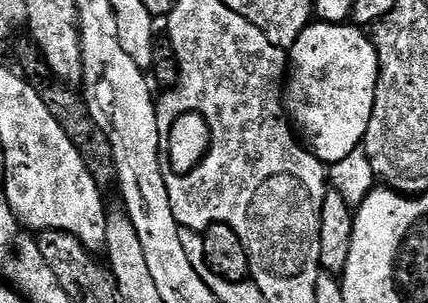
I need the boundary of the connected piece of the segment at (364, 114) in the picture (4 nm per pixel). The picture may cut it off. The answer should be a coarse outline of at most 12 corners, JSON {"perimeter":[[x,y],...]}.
{"perimeter":[[313,21],[285,110],[326,165],[364,144],[381,62],[357,25]]}

